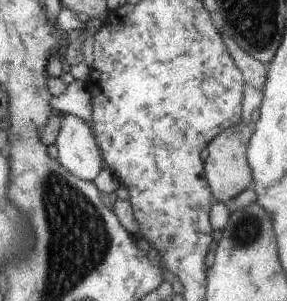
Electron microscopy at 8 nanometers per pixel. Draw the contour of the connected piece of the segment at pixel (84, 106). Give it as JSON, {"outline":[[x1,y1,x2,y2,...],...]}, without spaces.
{"outline":[[74,81,66,86,62,96,50,98,54,114,78,116,84,123,92,124,92,96,84,81]]}

